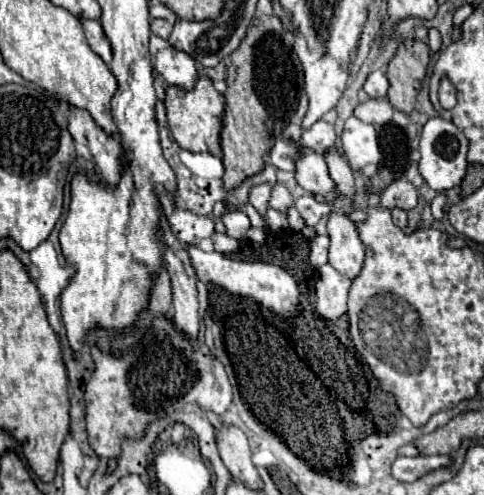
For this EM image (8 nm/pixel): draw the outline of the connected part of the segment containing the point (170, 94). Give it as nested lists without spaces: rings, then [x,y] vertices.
[[[201,75],[191,91],[185,91],[181,87],[169,85],[165,91],[165,109],[169,115],[169,131],[171,137],[177,141],[181,149],[187,151],[199,151],[199,153],[213,153],[221,155],[221,145],[219,145],[219,131],[221,131],[221,115],[223,115],[223,95],[215,91],[213,83],[209,77]]]

